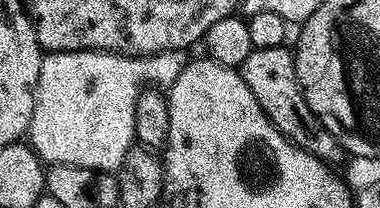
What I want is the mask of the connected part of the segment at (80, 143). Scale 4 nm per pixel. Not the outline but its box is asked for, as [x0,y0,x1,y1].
[29,50,185,172]

